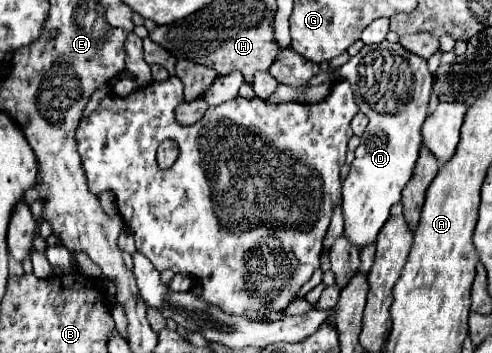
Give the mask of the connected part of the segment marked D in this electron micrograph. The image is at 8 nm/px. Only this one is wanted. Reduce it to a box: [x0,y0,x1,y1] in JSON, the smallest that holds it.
[339,41,433,247]

